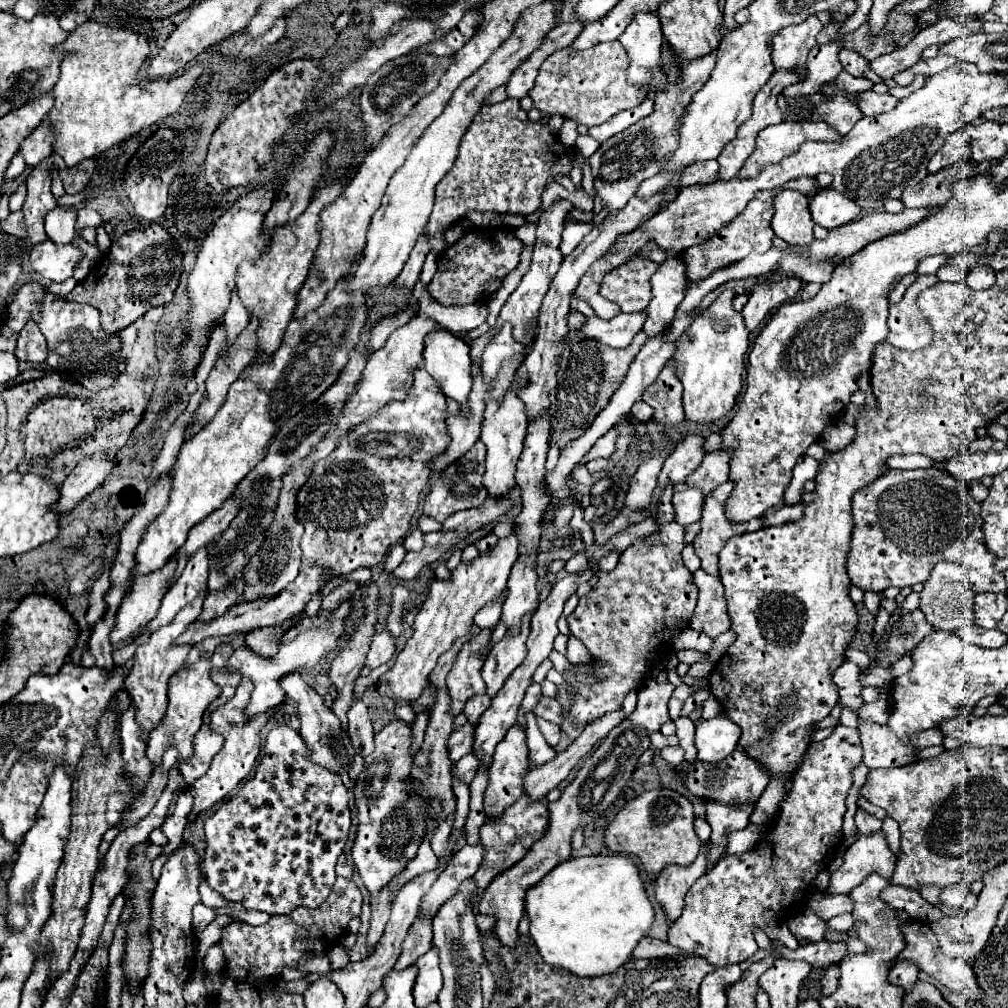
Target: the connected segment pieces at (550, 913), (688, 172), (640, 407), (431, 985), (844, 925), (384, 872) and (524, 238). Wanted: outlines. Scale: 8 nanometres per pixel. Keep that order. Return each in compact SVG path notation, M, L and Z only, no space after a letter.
M625 853L571 857L569 861L557 865L557 869L541 879L539 885L533 885L533 889L529 889L525 911L531 919L531 937L543 961L547 961L547 965L567 969L577 977L599 977L613 973L623 963L631 961L633 949L643 937L649 935L655 919L653 903L647 897L635 859Z
M697 161L689 165L683 171L681 185L693 185L693 183L711 183L719 177L719 163L717 161Z
M637 401L637 405L633 405L633 409L631 409L631 415L633 415L639 423L647 423L647 421L653 417L653 409L651 409L647 403Z
M431 947L431 951L427 951L423 957L417 959L417 969L419 969L419 975L413 987L415 1005L427 1007L437 1001L437 995L443 987L441 969L439 969L439 951Z
M851 912L834 917L827 923L827 929L847 932L854 924Z
M395 720L391 721L389 725L385 725L375 735L375 751L369 757L365 757L365 767L359 773L357 783L355 783L355 807L357 807L359 825L357 825L351 857L353 857L353 863L359 871L365 887L369 889L371 897L377 897L377 893L381 893L381 889L393 879L393 875L403 871L407 867L407 863L415 859L417 849L427 833L427 827L433 823L433 815L441 813L441 801L423 799L421 783L411 777L411 765L415 759L415 755L411 753L411 741L413 741L411 724Z
M537 221L529 223L529 225L525 225L525 227L519 227L517 231L515 231L515 235L521 239L521 243L525 245L525 247L531 247L533 243L536 241L536 224Z

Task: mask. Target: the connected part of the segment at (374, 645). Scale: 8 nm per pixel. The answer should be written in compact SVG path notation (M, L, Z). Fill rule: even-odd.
M387 633L375 635L373 641L371 641L371 649L367 653L367 659L365 659L365 667L367 669L377 669L379 665L387 663L395 655L395 651L397 651L395 641Z

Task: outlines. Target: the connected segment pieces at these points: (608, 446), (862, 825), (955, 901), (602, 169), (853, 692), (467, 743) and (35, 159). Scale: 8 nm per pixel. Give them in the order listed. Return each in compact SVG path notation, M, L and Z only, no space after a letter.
M617 427L611 428L605 435L600 437L595 445L589 450L589 452L581 459L576 465L586 465L589 461L597 457L609 457L615 450L615 443L617 441Z
M857 809L857 813L855 813L855 825L857 825L857 829L859 829L857 837L881 829L881 821L879 821L875 815L869 815L869 813L863 811L863 809Z
M957 883L941 891L941 903L945 903L947 907L955 907L955 909L967 909L975 905L975 895L965 883Z
M715 51L709 53L707 57L687 63L683 67L683 81L679 85L669 83L665 87L665 91L657 93L655 111L649 117L645 117L643 121L637 121L629 129L613 135L605 143L601 143L601 147L589 157L589 165L591 165L593 177L595 177L595 191L601 199L603 209L609 215L621 211L627 205L627 201L633 197L637 185L643 179L653 177L659 171L657 165L663 161L663 157L667 153L671 153L673 149L677 149L677 137L675 137L677 127L679 127L677 119L685 113L691 97L705 85L713 67L715 67Z
M845 661L835 673L833 673L833 681L841 691L841 703L849 705L853 711L859 709L859 705L863 703L859 693L861 693L861 683L859 683L859 673L861 669L857 665L853 665L851 661Z
M467 721L463 727L453 731L449 737L449 759L455 763L463 755L471 753L473 751L473 739L475 739L475 725L471 721Z
M43 121L19 147L19 155L23 155L27 167L39 165L45 157L51 155L51 143L53 143L53 133L51 127Z

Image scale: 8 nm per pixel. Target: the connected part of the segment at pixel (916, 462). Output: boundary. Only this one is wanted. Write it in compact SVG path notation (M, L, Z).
M893 455L887 457L885 465L889 469L925 469L933 465L933 459L925 459L921 455Z

